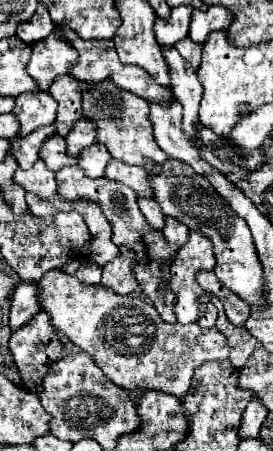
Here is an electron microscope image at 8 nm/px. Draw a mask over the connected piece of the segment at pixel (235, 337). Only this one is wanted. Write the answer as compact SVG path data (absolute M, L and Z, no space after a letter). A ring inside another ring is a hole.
M211 295L211 302L218 310L218 318L216 321L216 329L228 339L228 345L230 345L230 363L236 367L236 369L242 369L246 359L252 355L252 351L256 349L256 341L254 337L250 337L250 333L246 329L236 329L224 315L224 307L222 302Z

